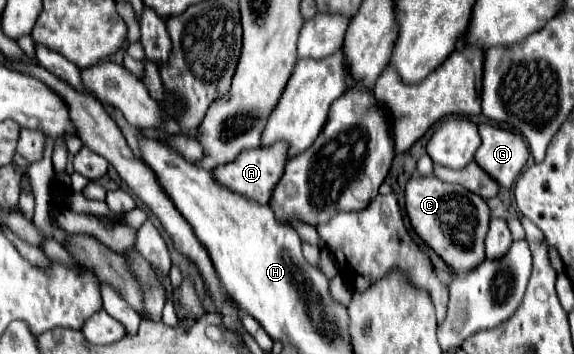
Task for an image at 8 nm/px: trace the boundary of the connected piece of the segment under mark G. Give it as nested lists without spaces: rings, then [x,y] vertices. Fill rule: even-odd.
[[[482,123],[478,125],[482,145],[476,151],[476,163],[488,171],[504,189],[510,189],[522,167],[528,161],[528,145],[522,135],[502,127]]]

